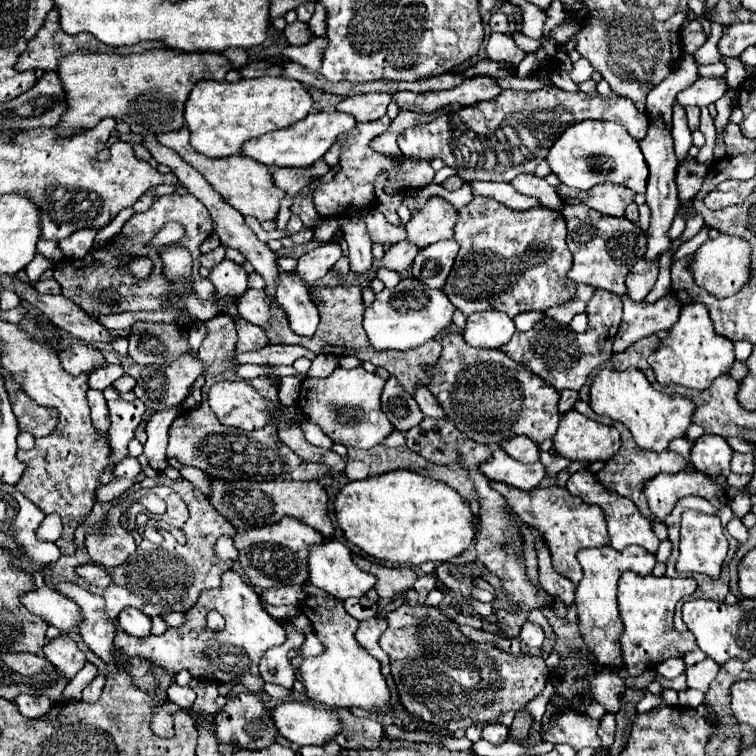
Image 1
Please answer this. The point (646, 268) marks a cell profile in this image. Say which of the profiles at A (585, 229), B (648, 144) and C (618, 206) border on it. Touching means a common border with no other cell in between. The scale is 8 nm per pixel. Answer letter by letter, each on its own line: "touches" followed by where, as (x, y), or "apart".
A: touches (627, 275)
B: touches (648, 260)
C: apart

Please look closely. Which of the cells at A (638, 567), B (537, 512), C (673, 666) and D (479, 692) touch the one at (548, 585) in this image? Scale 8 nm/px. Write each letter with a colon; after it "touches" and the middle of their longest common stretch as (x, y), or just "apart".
A: touches (574, 593)
B: touches (553, 565)
C: apart
D: apart

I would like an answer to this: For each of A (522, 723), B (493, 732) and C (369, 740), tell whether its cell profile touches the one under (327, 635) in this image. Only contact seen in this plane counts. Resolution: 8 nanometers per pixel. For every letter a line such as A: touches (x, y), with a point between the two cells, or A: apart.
A: apart
B: apart
C: touches (342, 707)

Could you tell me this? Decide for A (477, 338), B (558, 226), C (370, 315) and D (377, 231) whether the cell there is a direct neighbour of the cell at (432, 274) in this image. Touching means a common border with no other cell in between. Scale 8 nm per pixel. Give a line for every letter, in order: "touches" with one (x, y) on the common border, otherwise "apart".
A: apart
B: touches (453, 262)
C: touches (425, 284)
D: apart

